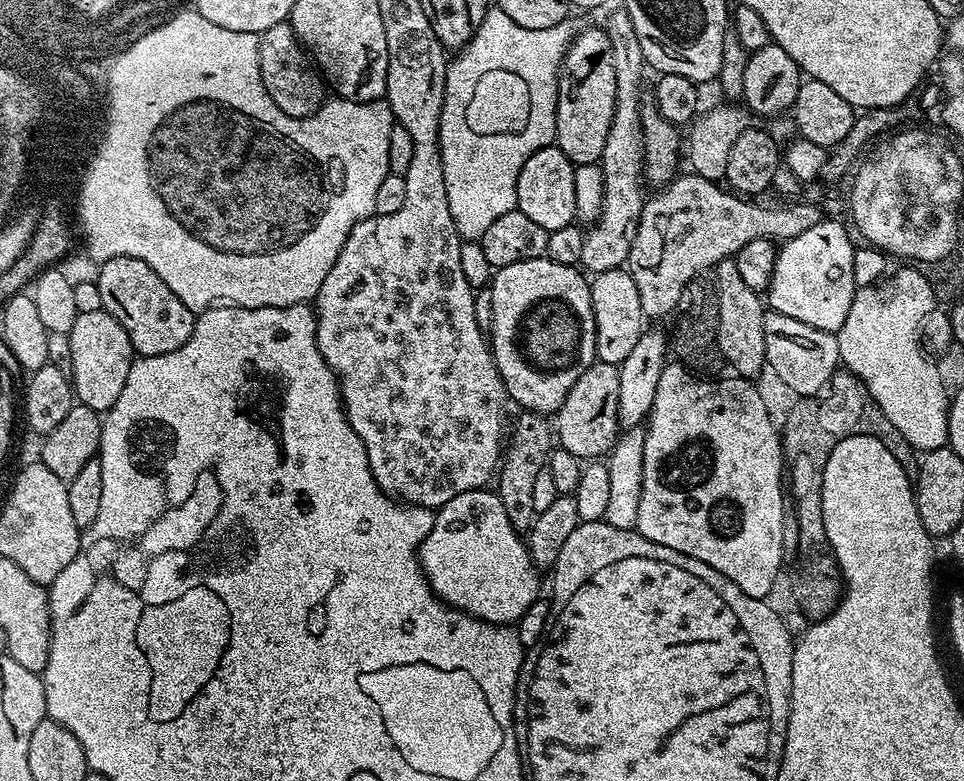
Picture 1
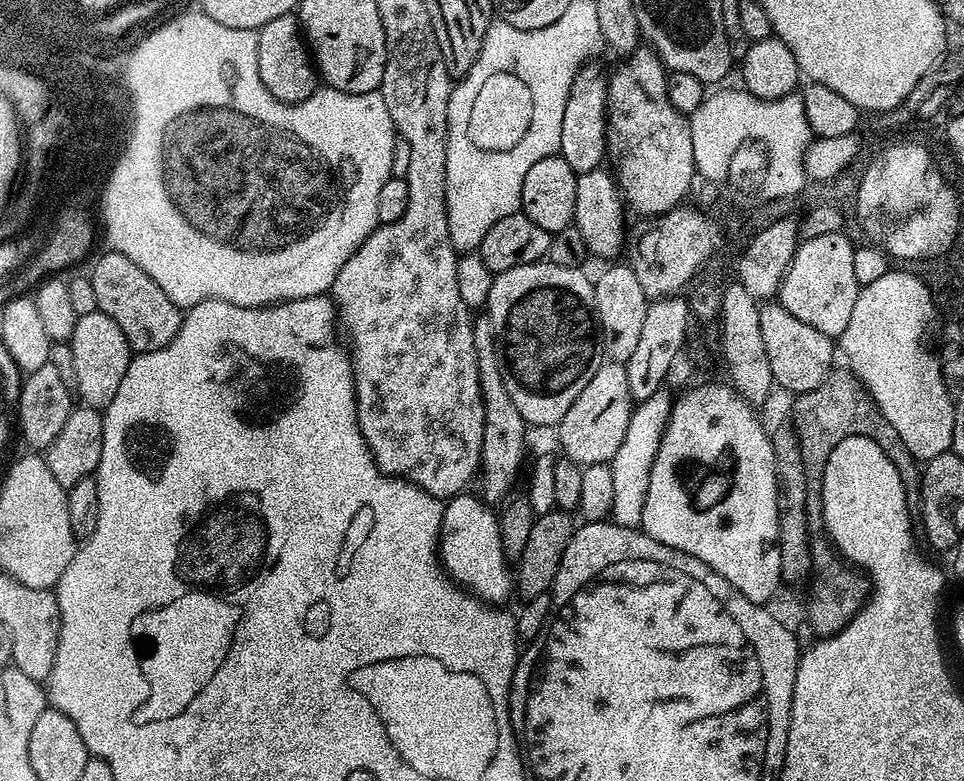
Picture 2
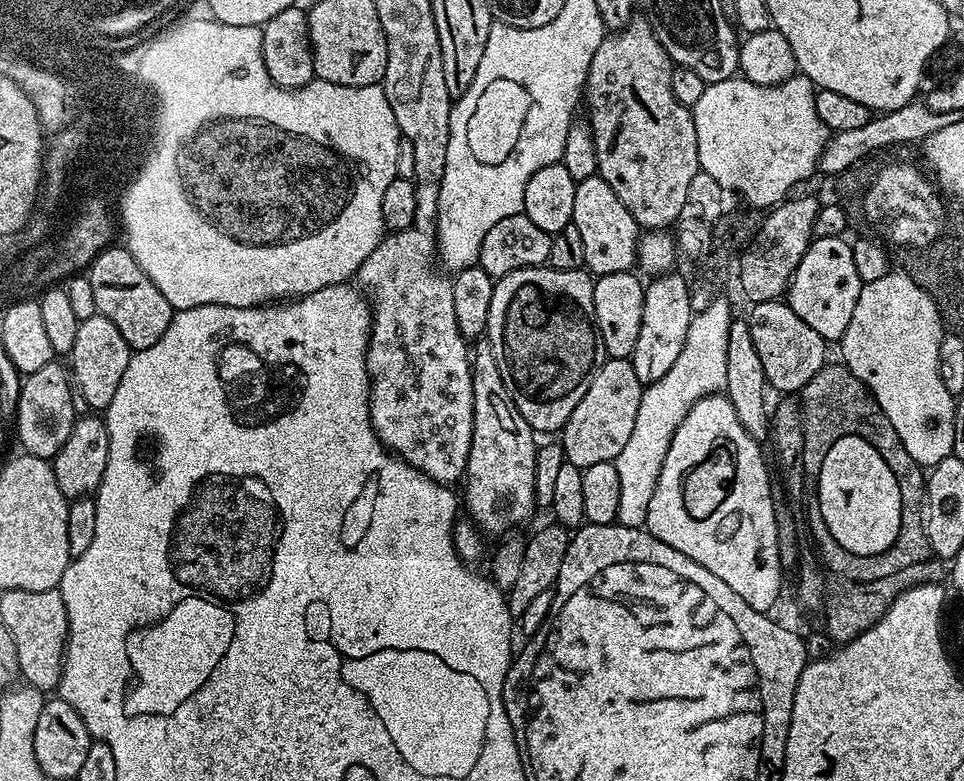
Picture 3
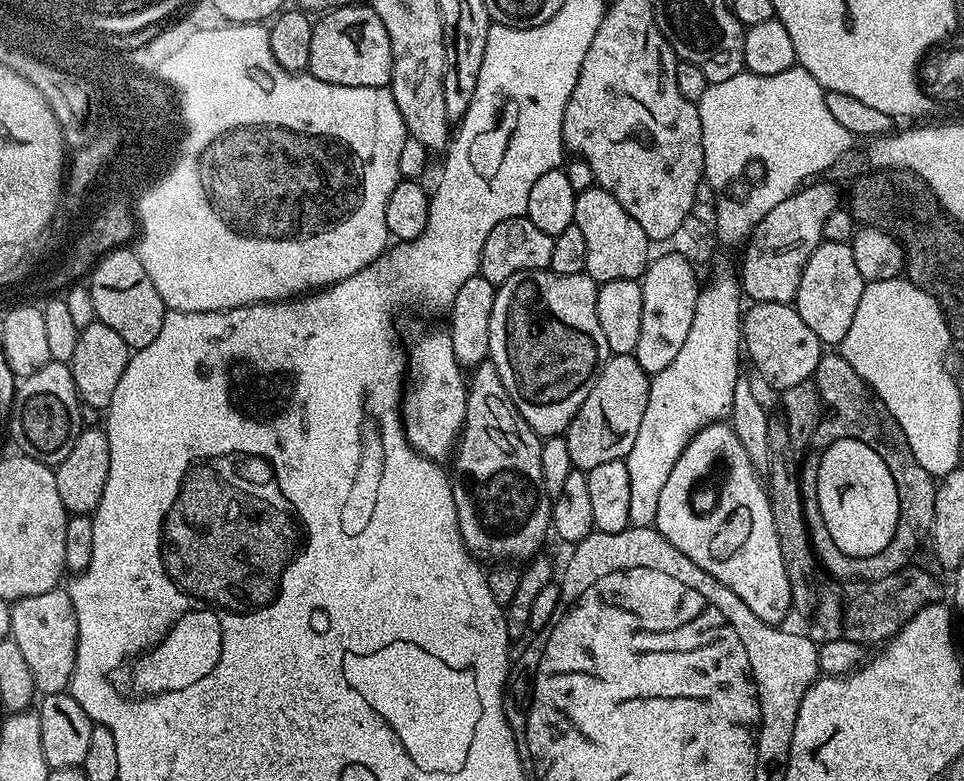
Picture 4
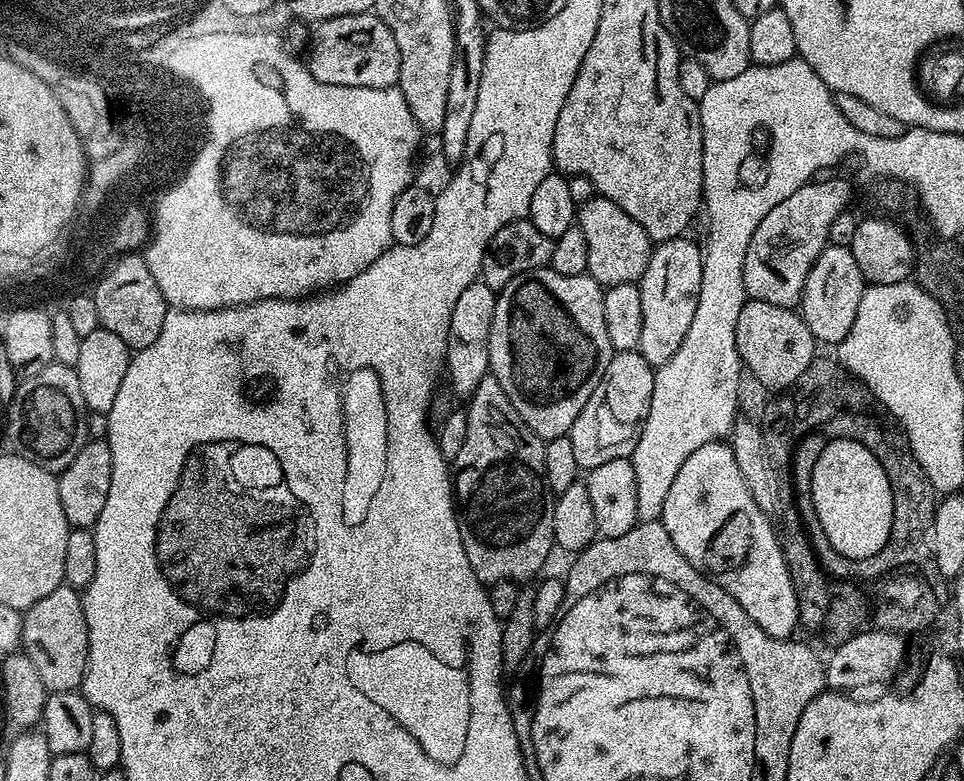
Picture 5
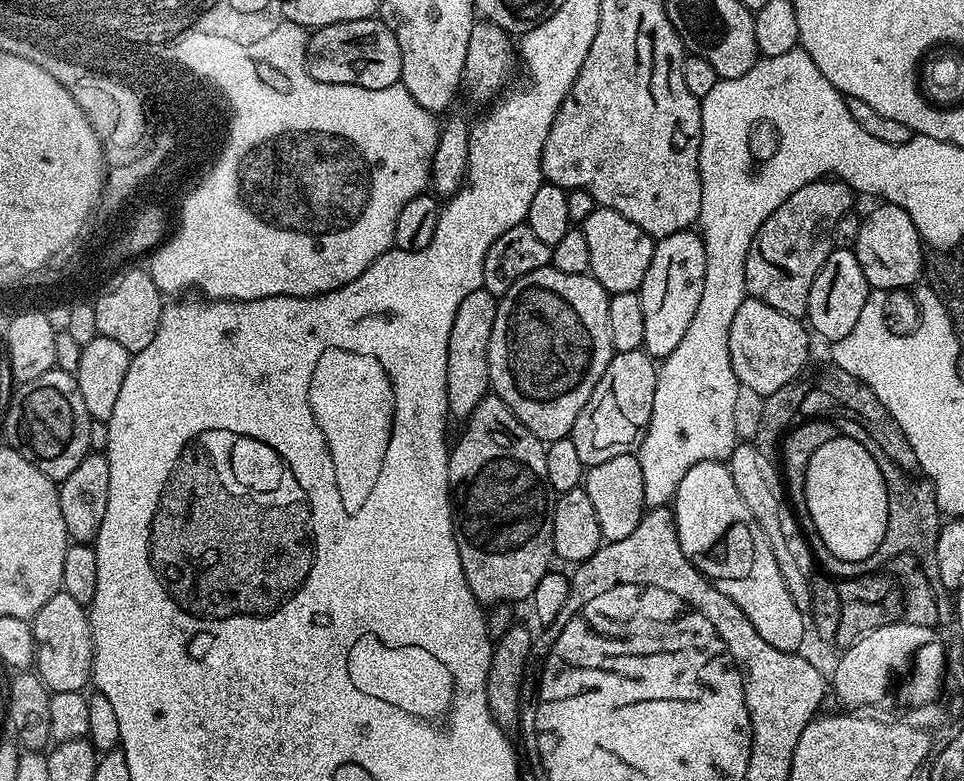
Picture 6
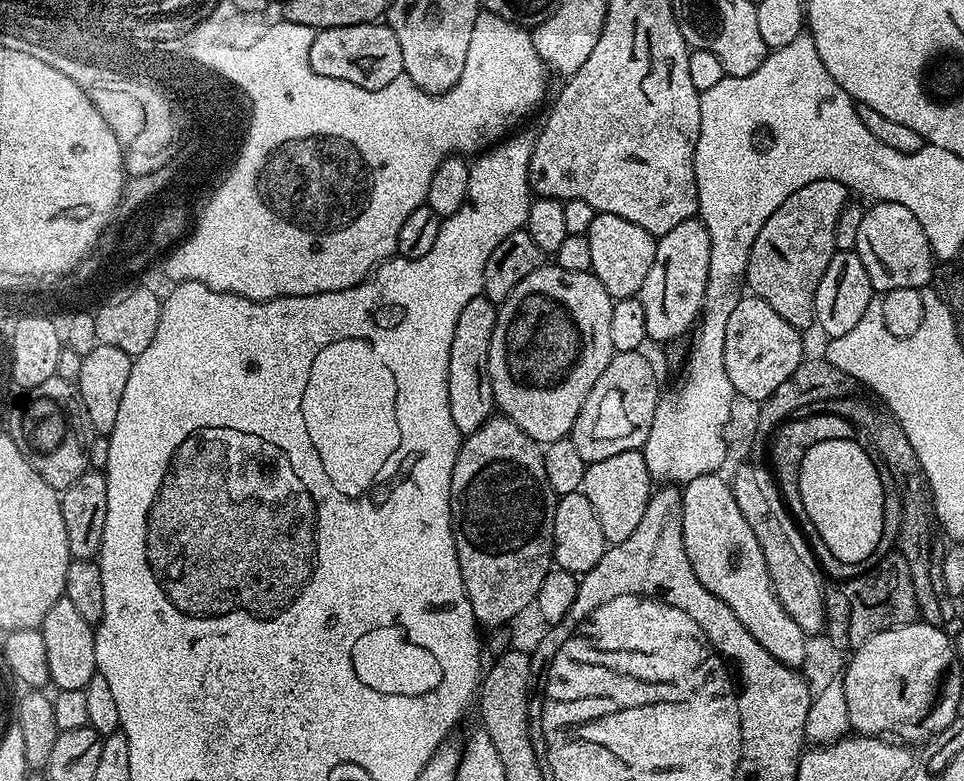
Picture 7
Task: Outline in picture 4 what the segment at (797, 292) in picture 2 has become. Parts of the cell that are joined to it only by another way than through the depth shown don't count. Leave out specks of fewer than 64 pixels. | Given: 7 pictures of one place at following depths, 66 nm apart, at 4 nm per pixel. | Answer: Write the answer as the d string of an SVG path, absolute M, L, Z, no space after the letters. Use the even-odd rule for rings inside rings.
M824 240L814 254L810 254L810 262L806 262L806 270L802 270L802 282L798 282L794 307L802 322L814 330L821 345L838 346L846 338L846 330L850 330L850 322L854 322L854 310L858 310L858 298L862 298L865 283L854 263L851 243Z

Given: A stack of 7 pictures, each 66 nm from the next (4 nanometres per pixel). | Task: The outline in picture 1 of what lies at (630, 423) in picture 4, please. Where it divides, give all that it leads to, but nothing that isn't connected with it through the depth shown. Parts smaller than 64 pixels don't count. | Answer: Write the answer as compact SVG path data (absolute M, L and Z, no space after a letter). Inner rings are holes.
M599 362L592 364L586 370L586 374L582 374L582 378L574 382L570 394L566 394L566 402L562 402L562 406L554 413L554 436L559 447L565 448L582 462L592 462L597 458L607 457L621 435L622 429L618 422L619 372L619 367L614 364Z

